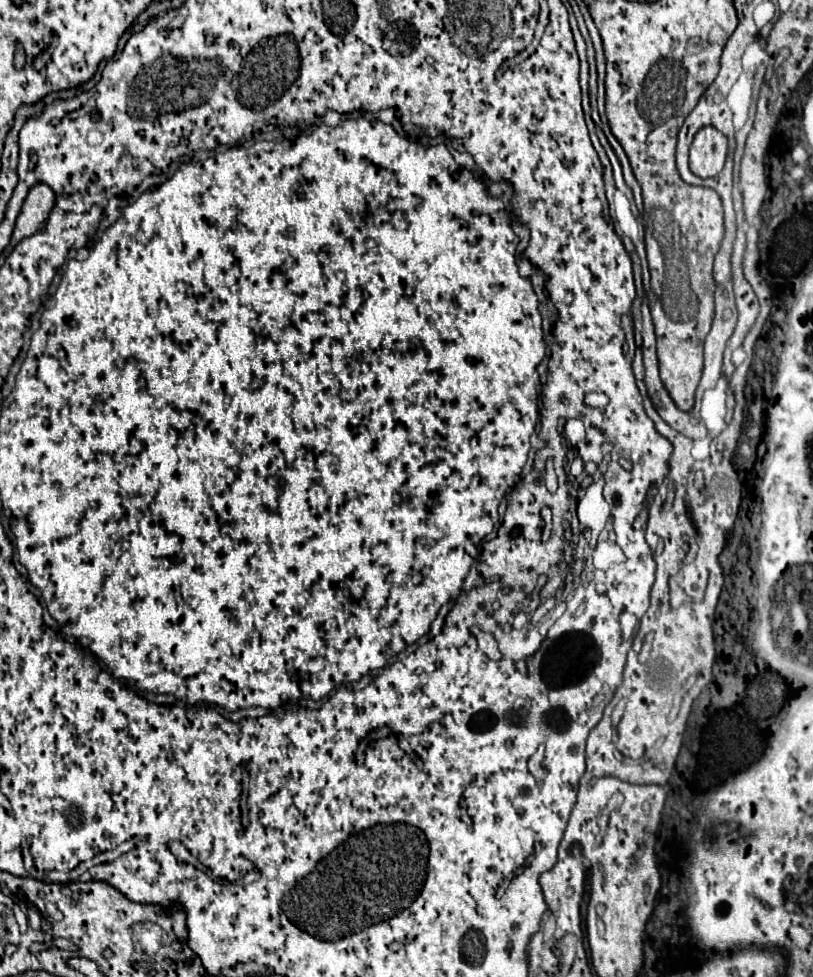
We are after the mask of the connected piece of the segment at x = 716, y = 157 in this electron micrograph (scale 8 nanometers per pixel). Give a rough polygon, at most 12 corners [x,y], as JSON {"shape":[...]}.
{"shape":[[702,127],[690,145],[690,171],[718,175],[726,137]]}

